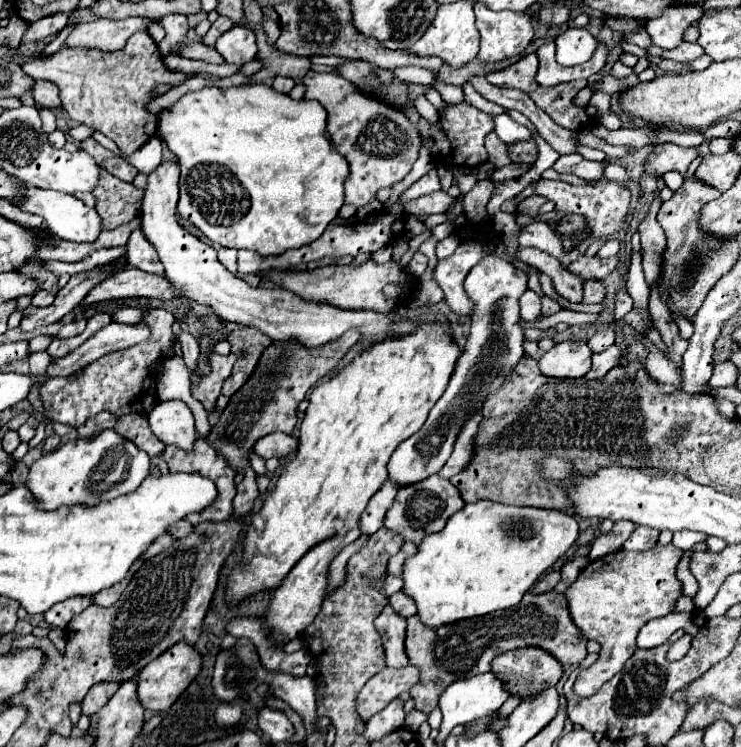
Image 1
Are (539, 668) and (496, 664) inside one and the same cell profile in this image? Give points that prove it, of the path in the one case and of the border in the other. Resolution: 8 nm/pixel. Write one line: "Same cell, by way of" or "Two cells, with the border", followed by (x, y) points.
Same cell, by way of (518, 669)

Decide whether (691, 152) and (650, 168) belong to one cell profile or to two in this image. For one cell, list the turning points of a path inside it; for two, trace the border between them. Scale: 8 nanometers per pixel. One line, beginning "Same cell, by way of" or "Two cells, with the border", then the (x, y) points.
Same cell, by way of (670, 161)

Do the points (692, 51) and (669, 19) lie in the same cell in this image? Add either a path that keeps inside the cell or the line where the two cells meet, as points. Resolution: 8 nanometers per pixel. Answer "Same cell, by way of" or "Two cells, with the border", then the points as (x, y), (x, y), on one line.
Two cells, with the border (652, 46), (657, 46), (661, 49), (666, 50), (673, 50), (684, 42)

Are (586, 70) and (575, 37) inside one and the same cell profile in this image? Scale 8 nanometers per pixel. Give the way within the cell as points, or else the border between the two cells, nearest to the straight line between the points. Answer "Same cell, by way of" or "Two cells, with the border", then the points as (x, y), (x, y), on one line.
Two cells, with the border (554, 41), (557, 63), (563, 67), (576, 67), (589, 62), (589, 59), (593, 58), (597, 50), (598, 42)

